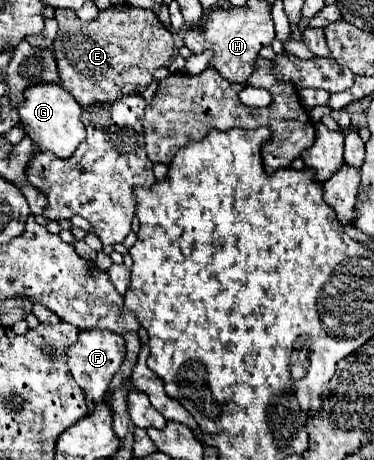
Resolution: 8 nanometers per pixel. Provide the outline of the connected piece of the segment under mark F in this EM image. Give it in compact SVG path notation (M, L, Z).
M80 330L78 334L78 342L74 346L70 346L66 350L68 356L68 366L70 366L70 374L74 376L74 380L78 382L78 386L84 392L86 404L88 404L88 414L92 412L92 408L102 402L110 380L114 378L114 374L118 372L122 360L124 360L124 338L112 332L98 332L98 330Z

